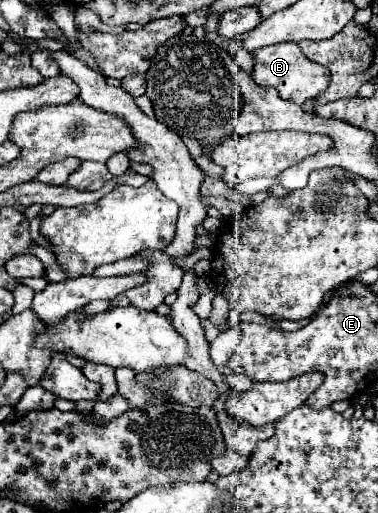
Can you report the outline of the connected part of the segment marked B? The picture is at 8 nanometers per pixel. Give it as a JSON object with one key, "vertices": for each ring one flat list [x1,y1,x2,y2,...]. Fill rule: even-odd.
{"vertices":[[292,42,266,46,258,52,254,52,254,62,256,62,254,72,252,72,254,82,266,90,268,88,278,90,282,94,282,100,304,104,308,100,318,98,320,92,324,92,330,84,330,70,310,62,304,54,300,54,298,44,292,44]]}

